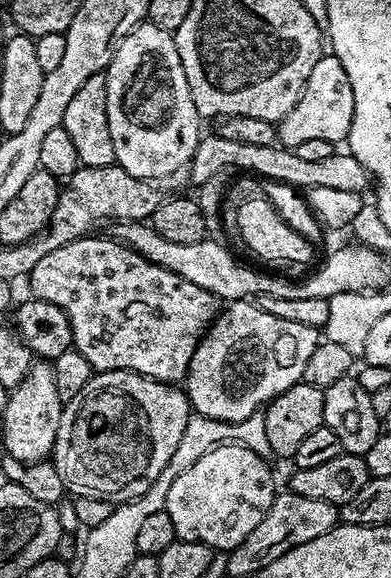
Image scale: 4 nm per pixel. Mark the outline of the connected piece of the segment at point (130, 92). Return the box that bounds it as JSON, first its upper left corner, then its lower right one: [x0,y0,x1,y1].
[104,21,203,181]

